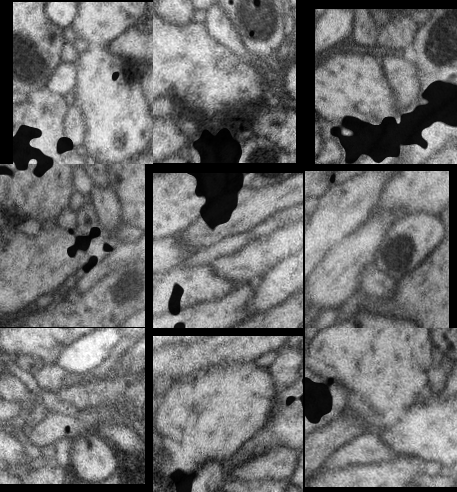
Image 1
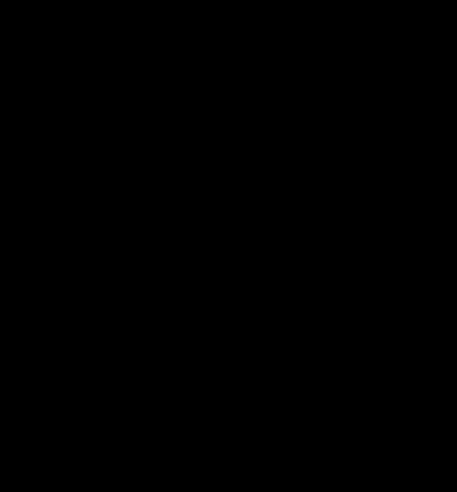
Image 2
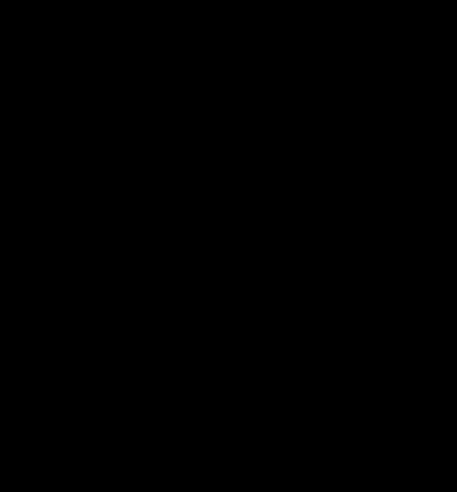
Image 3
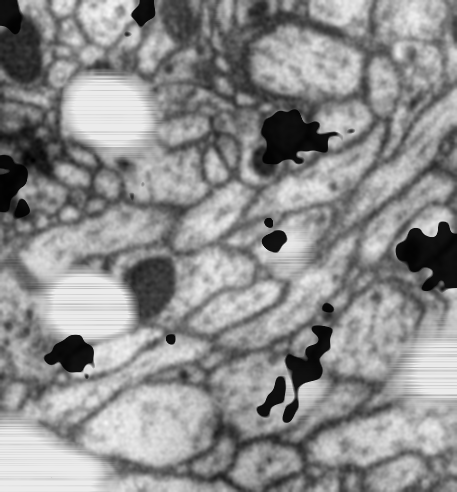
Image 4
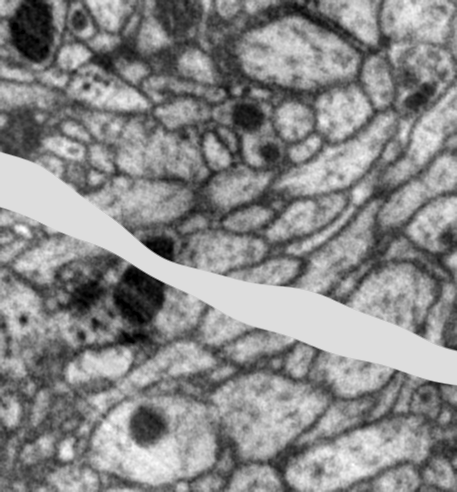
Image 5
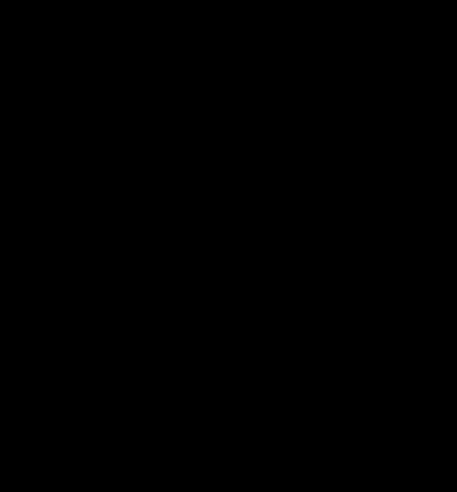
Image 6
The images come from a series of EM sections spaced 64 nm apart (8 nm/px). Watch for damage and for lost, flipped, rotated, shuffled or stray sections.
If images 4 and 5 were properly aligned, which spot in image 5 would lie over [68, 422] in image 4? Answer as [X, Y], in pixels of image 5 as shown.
[66, 436]

